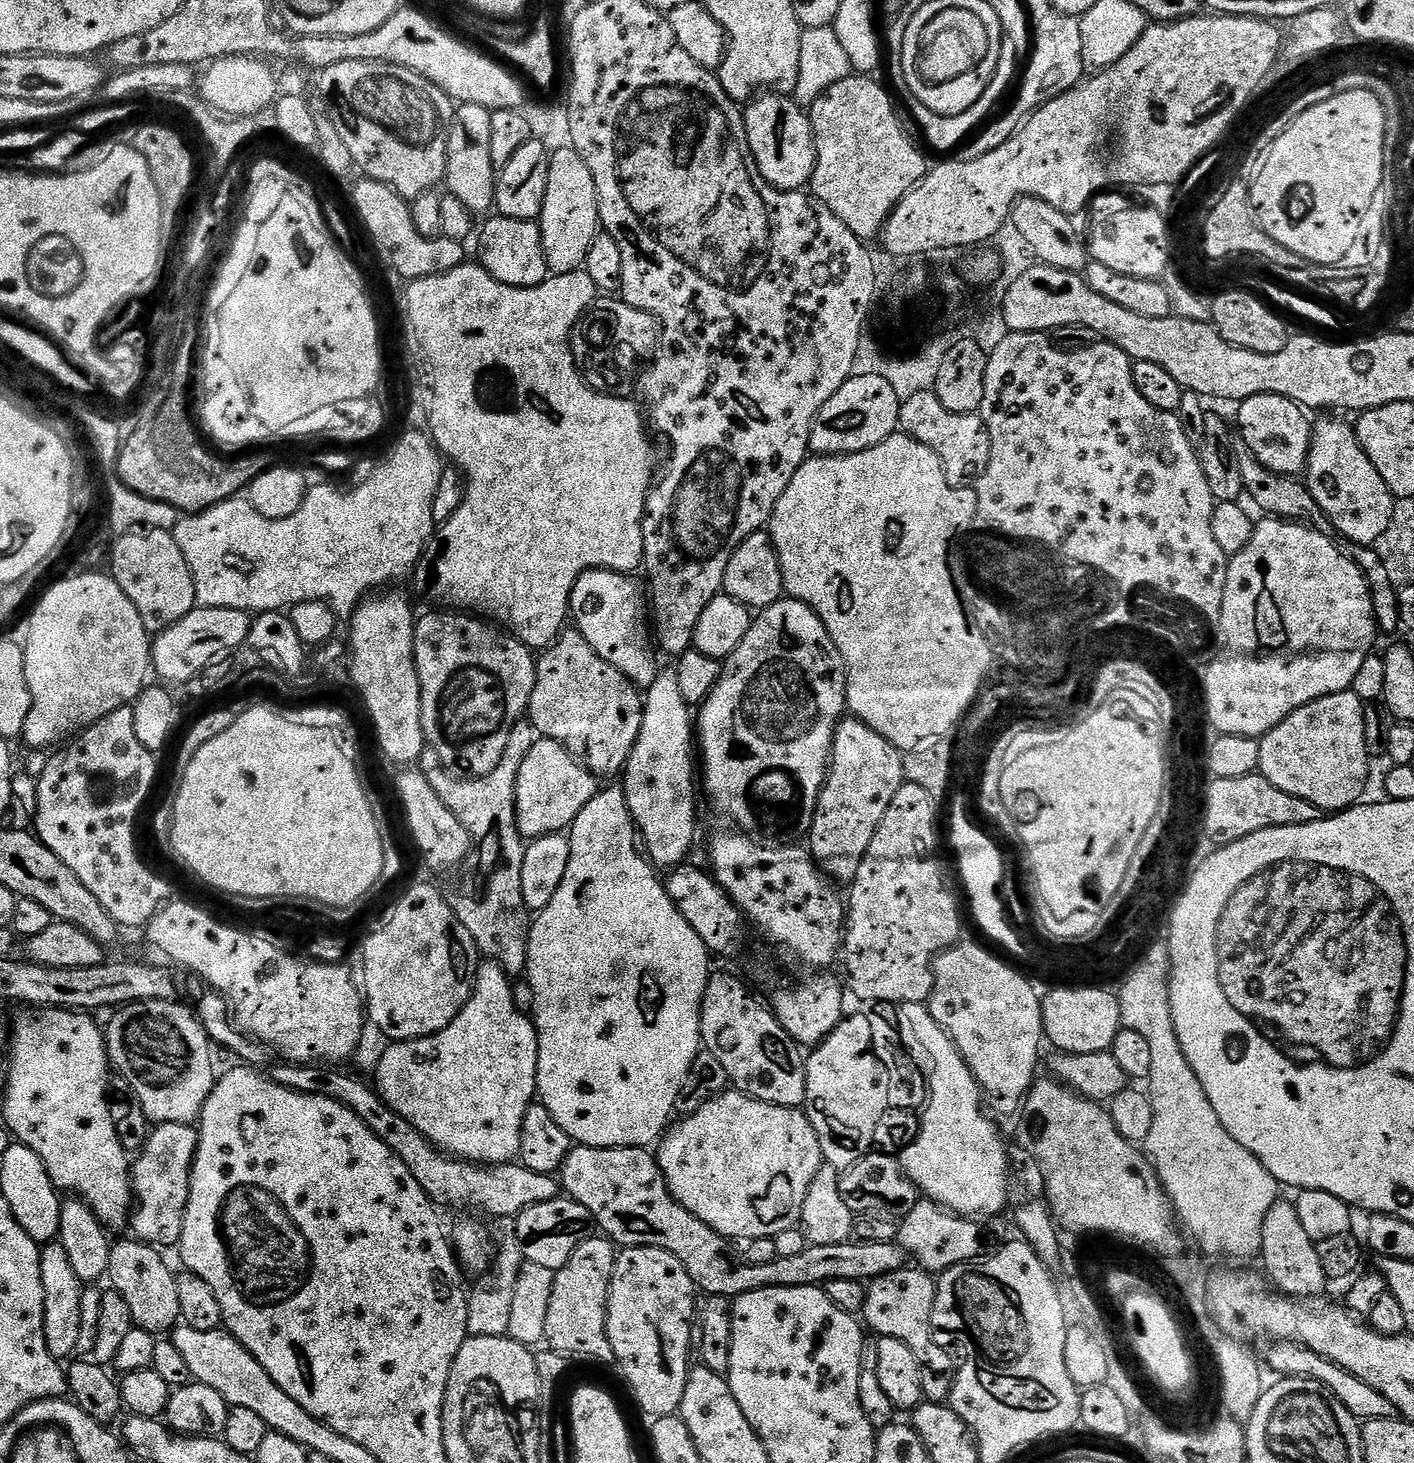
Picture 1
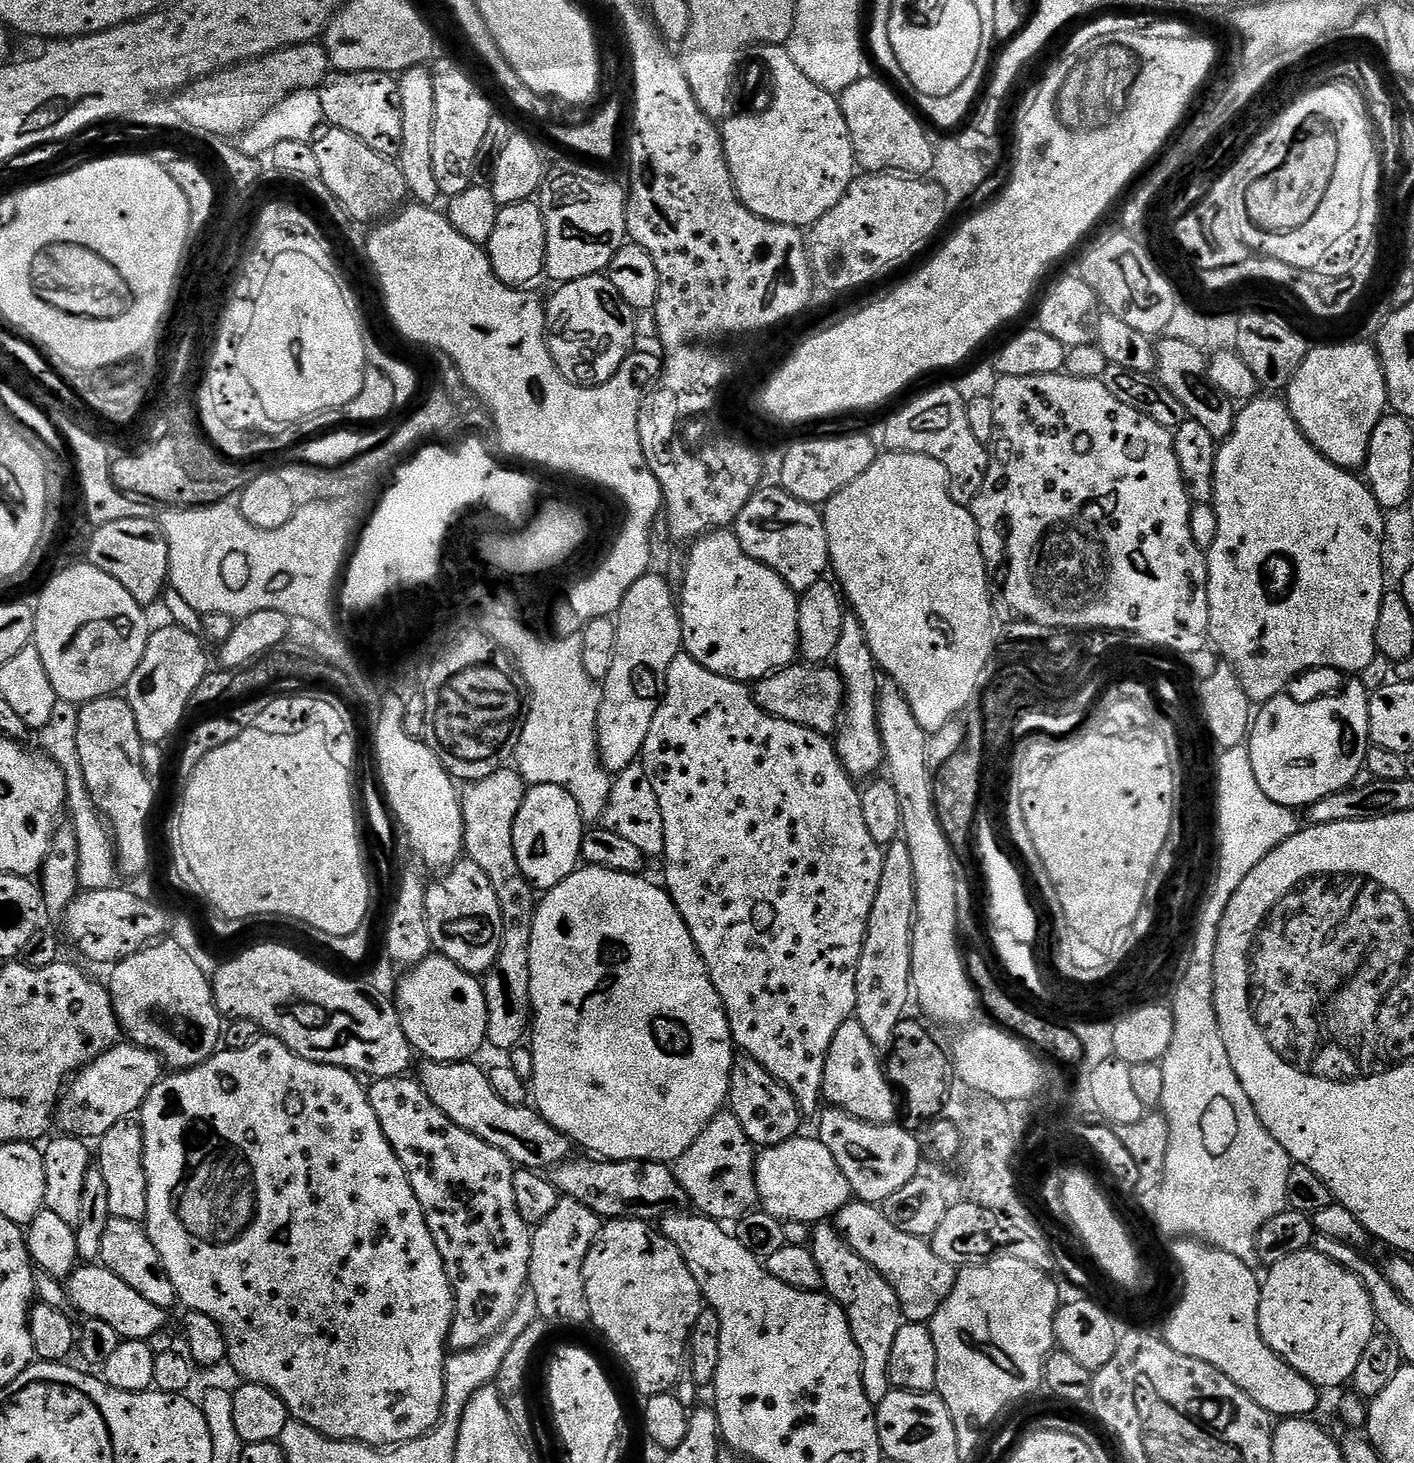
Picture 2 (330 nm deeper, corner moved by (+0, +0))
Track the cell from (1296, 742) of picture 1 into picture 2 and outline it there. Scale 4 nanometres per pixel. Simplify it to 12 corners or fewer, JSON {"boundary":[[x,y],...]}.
{"boundary":[[1370,691],[1263,701],[1246,747],[1266,798],[1304,810],[1353,787]]}

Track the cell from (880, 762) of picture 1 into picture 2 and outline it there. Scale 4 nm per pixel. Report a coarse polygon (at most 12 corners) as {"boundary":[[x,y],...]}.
{"boundary":[[844,613],[832,660],[844,683],[836,753],[857,782],[885,767],[878,665]]}

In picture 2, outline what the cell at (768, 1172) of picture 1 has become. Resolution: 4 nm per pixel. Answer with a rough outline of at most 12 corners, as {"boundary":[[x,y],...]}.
{"boundary":[[819,1140],[756,1158],[756,1194],[779,1220],[815,1226],[853,1199]]}

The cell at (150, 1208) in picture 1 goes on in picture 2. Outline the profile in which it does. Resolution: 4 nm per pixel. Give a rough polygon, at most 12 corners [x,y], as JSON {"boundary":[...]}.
{"boundary":[[118,1122],[98,1141],[113,1220],[148,1219],[144,1131]]}

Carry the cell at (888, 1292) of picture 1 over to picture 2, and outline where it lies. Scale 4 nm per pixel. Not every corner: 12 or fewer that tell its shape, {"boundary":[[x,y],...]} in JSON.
{"boundary":[[849,1202],[834,1227],[890,1282],[901,1317],[928,1324],[957,1265],[898,1230]]}

